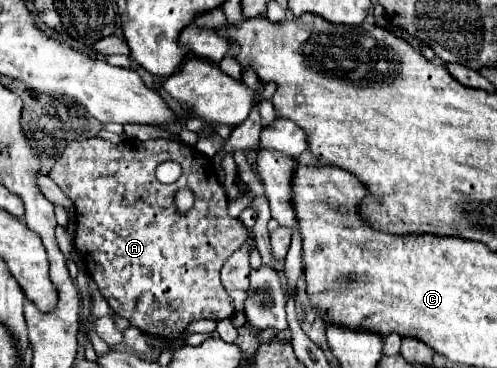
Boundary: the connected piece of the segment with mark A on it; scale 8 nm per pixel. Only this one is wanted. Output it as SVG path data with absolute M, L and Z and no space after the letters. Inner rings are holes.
M87 138L87 140L71 140L63 154L57 158L55 166L51 168L49 176L53 178L53 182L73 200L75 204L75 222L77 222L77 234L73 238L75 242L75 248L77 248L77 254L85 266L85 272L89 274L89 278L93 278L93 282L97 284L101 296L109 302L109 306L113 308L113 312L117 312L119 316L127 318L129 324L137 330L141 330L143 334L153 334L153 336L159 336L159 338L173 338L175 334L183 332L191 322L197 322L197 320L223 320L223 318L231 318L233 316L233 306L231 306L231 300L229 296L225 294L223 286L221 286L221 280L219 280L219 270L223 266L223 262L237 250L241 248L241 244L247 240L247 236L253 236L249 230L243 228L243 224L235 218L229 218L227 214L227 194L223 190L223 186L217 182L217 172L215 172L215 166L211 162L211 158L205 158L201 156L201 152L197 152L195 148L189 148L185 146L183 142L173 142L173 140L165 140L165 138L157 138L157 140L133 140L133 138L127 138L125 142L121 144L111 144L109 140L101 140L101 138ZM165 160L173 160L173 162L179 162L181 168L183 168L183 174L177 182L173 184L161 184L157 178L155 178L155 168L165 162ZM181 186L187 186L195 192L195 204L193 208L187 212L187 214L177 214L175 210L175 204L173 204L173 196L175 192L181 188Z

